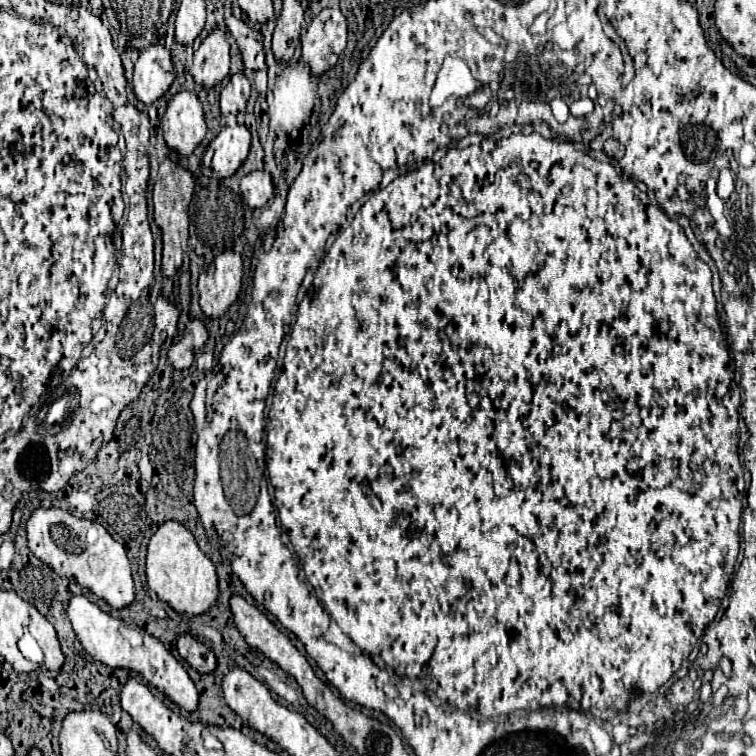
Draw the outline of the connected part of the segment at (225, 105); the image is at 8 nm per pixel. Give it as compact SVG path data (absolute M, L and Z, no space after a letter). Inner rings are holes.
M242 73L232 75L230 81L226 83L226 87L220 93L222 117L238 115L240 111L244 111L246 103L248 103L248 97L250 97L250 83L248 83L248 79Z

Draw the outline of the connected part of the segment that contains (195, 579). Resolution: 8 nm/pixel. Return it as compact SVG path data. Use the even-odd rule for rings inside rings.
M166 521L152 535L146 557L148 587L180 615L202 615L218 599L218 577L214 563L200 551L194 535L178 521Z

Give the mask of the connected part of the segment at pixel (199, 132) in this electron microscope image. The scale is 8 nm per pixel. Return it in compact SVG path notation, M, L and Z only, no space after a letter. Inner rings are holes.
M180 91L172 97L162 117L162 131L168 149L176 151L180 159L192 155L196 145L206 135L204 111L194 93Z

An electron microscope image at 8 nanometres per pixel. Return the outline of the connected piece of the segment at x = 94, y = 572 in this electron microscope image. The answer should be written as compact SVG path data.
M36 509L28 519L28 547L58 575L90 589L112 609L124 609L134 601L134 581L126 549L100 523L78 519L64 509Z

